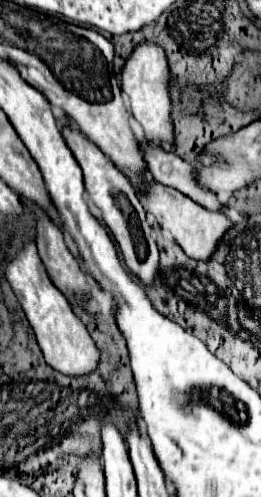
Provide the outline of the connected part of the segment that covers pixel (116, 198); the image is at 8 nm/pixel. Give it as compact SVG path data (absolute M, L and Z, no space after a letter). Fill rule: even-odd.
M73 123L69 125L73 127L73 131L65 131L63 129L63 135L65 135L65 141L71 149L71 153L75 155L77 163L81 165L83 169L83 177L85 177L85 189L89 191L91 195L91 201L103 211L103 221L105 225L109 227L109 231L113 233L115 241L117 241L117 247L123 255L123 261L127 265L127 269L141 281L141 283L151 283L153 281L153 275L157 273L157 267L159 267L159 251L157 251L157 245L155 245L155 239L151 235L151 227L145 219L145 211L135 195L135 189L133 185L129 183L129 179L117 169L117 165L93 143L89 141ZM131 227L139 227L141 229L141 237L145 241L145 251L143 253L137 253L137 243L133 233L131 233Z

